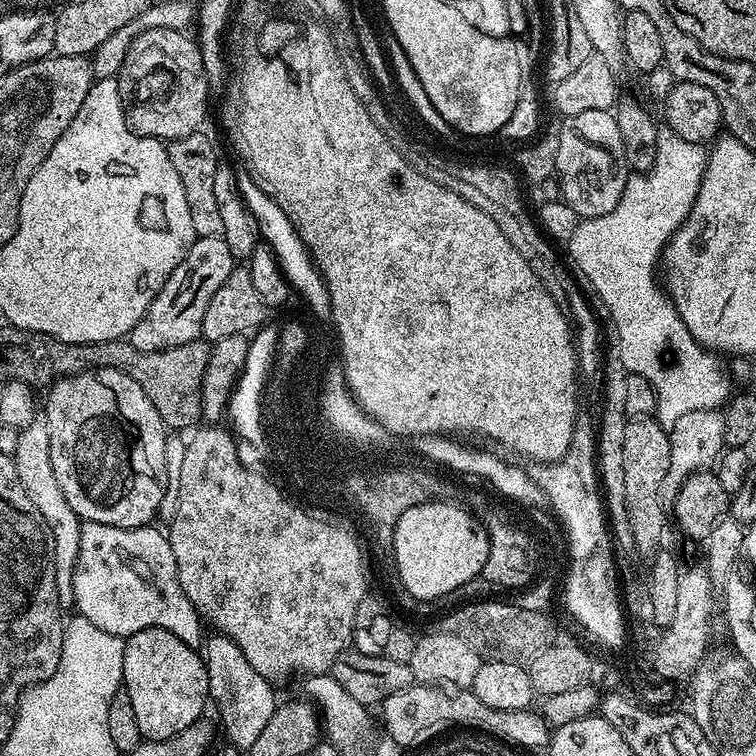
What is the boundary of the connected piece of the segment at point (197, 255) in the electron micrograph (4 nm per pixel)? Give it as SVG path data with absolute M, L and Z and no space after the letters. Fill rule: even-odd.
M197 236L186 258L182 258L174 274L170 274L166 286L162 286L154 302L150 302L146 314L142 314L140 321L133 326L130 343L139 352L157 352L201 339L202 317L206 314L206 305L210 303L210 298L214 298L218 286L222 286L222 282L230 278L233 267L230 246L226 246L223 236Z

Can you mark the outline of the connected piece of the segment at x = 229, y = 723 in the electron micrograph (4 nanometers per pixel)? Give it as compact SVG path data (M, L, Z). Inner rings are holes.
M212 634L202 644L202 659L206 666L208 694L211 707L220 711L220 724L228 735L227 743L233 748L247 750L254 746L258 734L266 727L266 722L274 718L274 710L278 706L273 681L258 674L250 662L246 662L246 654L238 650L238 646L229 636Z

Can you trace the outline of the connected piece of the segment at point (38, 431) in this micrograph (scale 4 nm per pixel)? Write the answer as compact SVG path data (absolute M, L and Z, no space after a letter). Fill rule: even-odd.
M33 418L26 427L17 431L17 449L11 455L14 466L18 470L18 482L22 482L22 490L26 490L26 498L34 502L34 510L42 514L42 522L50 530L50 538L54 546L54 570L56 571L56 589L61 605L73 603L72 572L78 562L78 542L80 541L81 519L66 502L66 494L62 494L62 486L58 486L58 478L54 478L54 465L50 463L50 434L46 430L46 422L42 418Z

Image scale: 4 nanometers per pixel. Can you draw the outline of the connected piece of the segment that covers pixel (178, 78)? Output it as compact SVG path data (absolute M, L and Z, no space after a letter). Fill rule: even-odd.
M151 28L141 32L132 41L114 79L124 103L124 116L128 119L128 125L140 136L152 136L161 142L186 138L201 127L199 124L208 112L208 72L204 69L204 56L199 46L184 32L169 28Z

